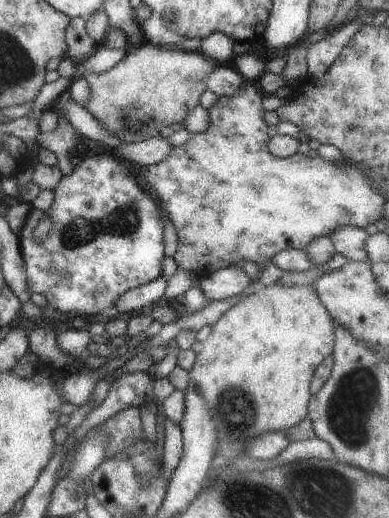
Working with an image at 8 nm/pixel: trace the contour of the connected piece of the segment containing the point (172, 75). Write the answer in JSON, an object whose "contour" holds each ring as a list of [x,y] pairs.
{"contour":[[[143,41],[132,49],[126,49],[123,58],[108,71],[98,74],[84,71],[80,77],[87,81],[89,98],[84,108],[103,125],[112,135],[123,142],[139,142],[148,138],[166,138],[184,128],[184,117],[198,105],[202,91],[206,90],[205,77],[220,65],[205,58],[200,51],[189,52],[172,46],[153,46]]]}

